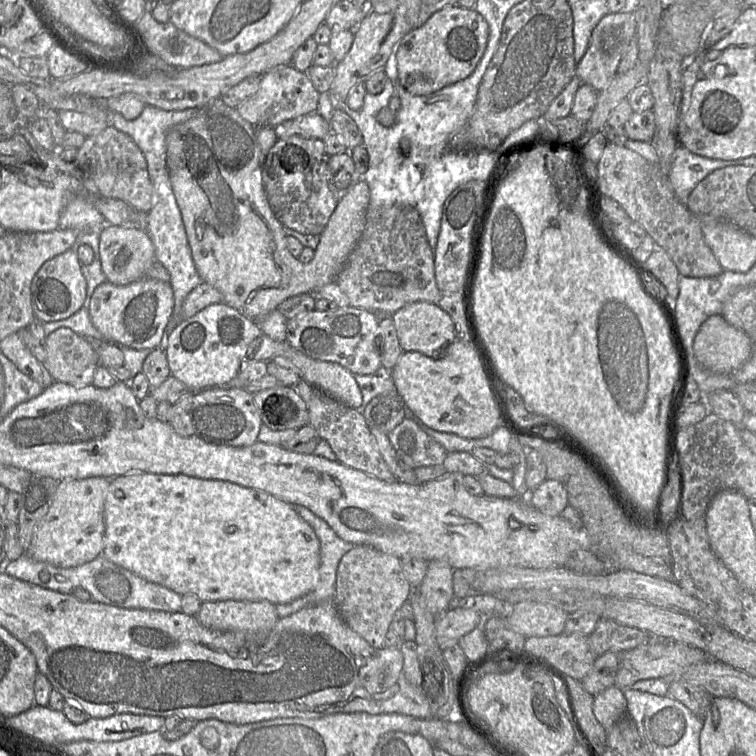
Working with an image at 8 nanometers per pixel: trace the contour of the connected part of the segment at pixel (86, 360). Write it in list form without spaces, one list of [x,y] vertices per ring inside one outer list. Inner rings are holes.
[[[60,327],[45,337],[43,345],[47,352],[43,364],[54,381],[74,386],[93,383],[99,365],[95,342]]]

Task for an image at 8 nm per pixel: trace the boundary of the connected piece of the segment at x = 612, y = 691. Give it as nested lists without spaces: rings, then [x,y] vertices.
[[[613,685],[594,696],[593,713],[597,721],[609,730],[627,714],[623,690]]]

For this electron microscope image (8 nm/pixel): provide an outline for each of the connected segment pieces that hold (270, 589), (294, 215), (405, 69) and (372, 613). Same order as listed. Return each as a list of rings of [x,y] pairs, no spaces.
[[[125,474],[110,480],[104,501],[104,544],[102,555],[151,582],[165,586],[182,595],[191,593],[202,602],[222,600],[265,600],[273,604],[291,602],[312,591],[319,581],[320,544],[311,528],[293,506],[262,490],[240,486],[224,480],[202,479],[185,474]]]
[[[299,135],[278,138],[264,157],[261,176],[264,191],[271,210],[283,226],[304,235],[320,235],[326,227],[338,203],[327,182],[329,157],[323,140]]]
[[[446,5],[398,42],[396,61],[399,83],[410,94],[421,96],[465,79],[481,59],[488,34],[486,20],[474,8]]]
[[[358,545],[340,560],[337,569],[335,603],[349,627],[373,648],[384,648],[384,641],[395,612],[409,600],[413,588],[403,575],[400,559],[367,545]]]

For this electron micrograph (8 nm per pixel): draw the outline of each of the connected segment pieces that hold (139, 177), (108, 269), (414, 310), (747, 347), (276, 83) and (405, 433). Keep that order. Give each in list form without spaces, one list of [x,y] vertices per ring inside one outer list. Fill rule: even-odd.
[[[108,125],[98,134],[86,137],[74,163],[84,177],[95,183],[102,196],[123,200],[138,212],[147,213],[151,209],[153,188],[146,159],[133,139],[114,126]]]
[[[105,224],[99,234],[99,254],[106,281],[118,286],[146,278],[148,270],[156,261],[154,246],[148,234],[133,226]]]
[[[416,301],[409,303],[392,315],[402,351],[418,351],[428,357],[440,359],[442,350],[453,342],[455,328],[451,316],[438,304]]]
[[[721,315],[707,318],[693,342],[696,360],[716,374],[740,368],[751,356],[752,342],[742,330],[730,325]]]
[[[291,64],[280,65],[261,75],[258,90],[253,95],[242,101],[236,107],[236,110],[242,118],[255,127],[275,127],[284,121],[316,112],[319,94],[320,93],[315,89],[306,72],[297,70]]]
[[[412,416],[405,417],[387,436],[399,459],[412,469],[441,465],[446,458],[445,448],[429,436]]]

